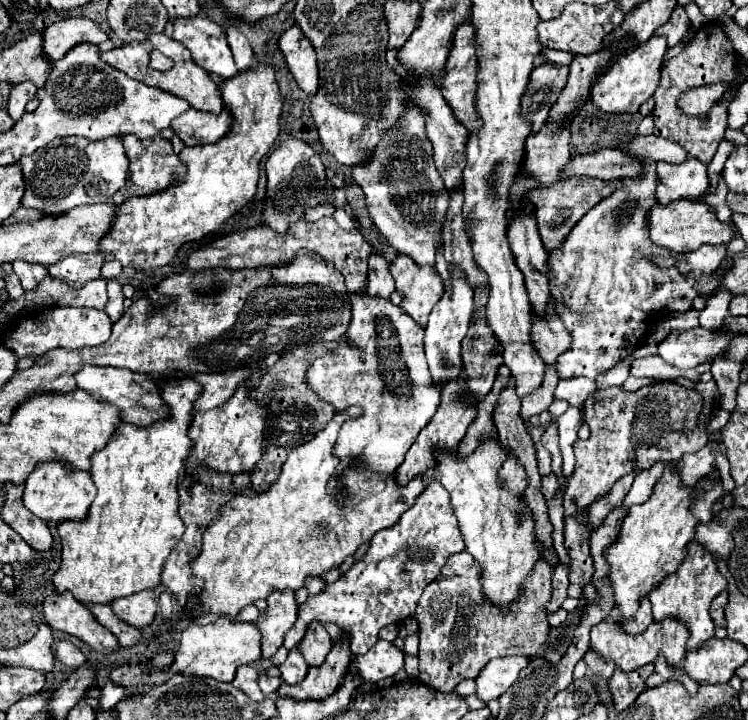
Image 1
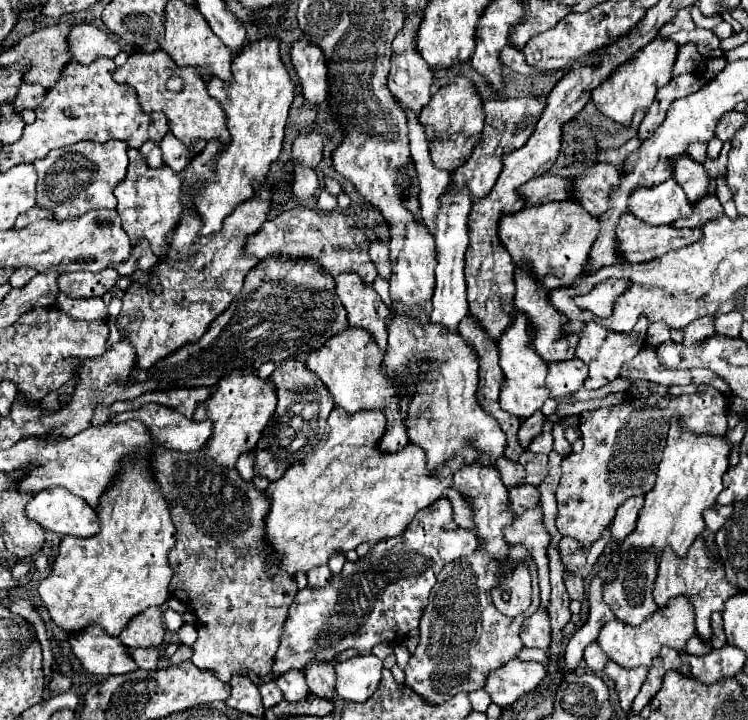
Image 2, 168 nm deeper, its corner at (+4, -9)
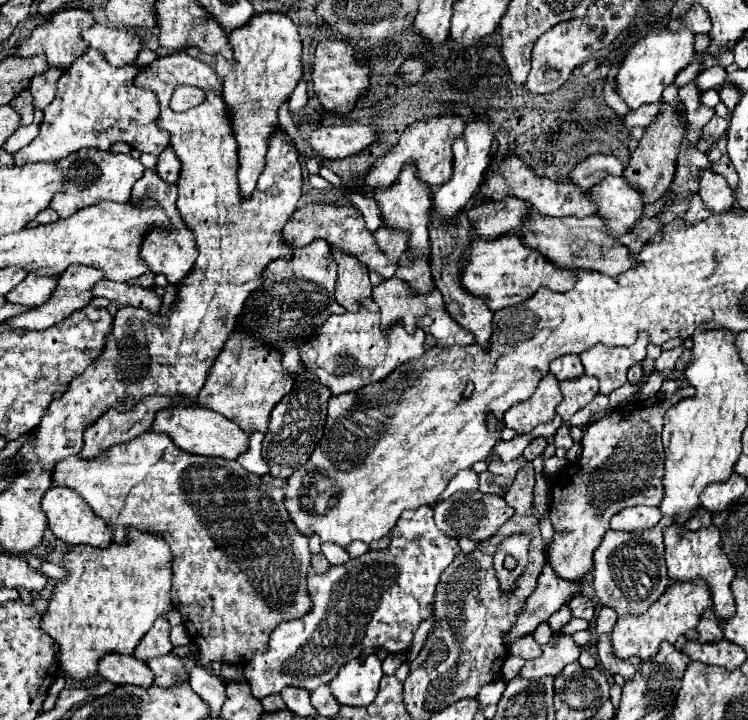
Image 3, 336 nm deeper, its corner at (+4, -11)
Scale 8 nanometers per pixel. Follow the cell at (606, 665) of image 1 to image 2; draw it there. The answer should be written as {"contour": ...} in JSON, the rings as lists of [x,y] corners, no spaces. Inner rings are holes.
{"contour":[[[593,642],[591,646],[585,648],[583,660],[585,660],[585,664],[587,664],[587,668],[589,668],[591,672],[603,672],[603,668],[605,668],[607,662],[609,662],[609,658],[601,652],[601,648],[597,646],[597,642]]]}

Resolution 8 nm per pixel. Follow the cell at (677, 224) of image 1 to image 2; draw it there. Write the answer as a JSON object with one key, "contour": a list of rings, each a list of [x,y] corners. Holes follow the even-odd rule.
{"contour":[[[623,214],[617,224],[617,248],[625,254],[627,262],[647,262],[663,256],[669,250],[677,250],[701,240],[699,228],[675,228],[675,226],[649,226],[633,214]]]}

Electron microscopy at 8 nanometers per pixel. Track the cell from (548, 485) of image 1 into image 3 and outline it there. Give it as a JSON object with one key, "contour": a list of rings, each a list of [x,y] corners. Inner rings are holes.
{"contour":[[[475,490],[475,492],[455,492],[449,500],[435,504],[435,524],[443,534],[447,534],[451,538],[463,538],[465,536],[465,538],[477,540],[477,542],[487,540],[511,516],[513,516],[513,508],[507,506],[505,498],[501,498],[497,494],[483,494],[479,490]]]}

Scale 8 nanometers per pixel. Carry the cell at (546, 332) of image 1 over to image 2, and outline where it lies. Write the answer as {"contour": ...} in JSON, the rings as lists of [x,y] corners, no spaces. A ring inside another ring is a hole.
{"contour":[[[579,358],[569,362],[549,362],[549,374],[545,386],[551,392],[551,398],[569,398],[571,392],[577,392],[587,378],[587,366]]]}

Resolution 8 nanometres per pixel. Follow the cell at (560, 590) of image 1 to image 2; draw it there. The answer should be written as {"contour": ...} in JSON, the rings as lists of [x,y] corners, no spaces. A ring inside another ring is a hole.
{"contour":[[[537,610],[525,620],[521,628],[521,640],[525,646],[543,648],[543,650],[551,644],[551,626],[547,610]]]}

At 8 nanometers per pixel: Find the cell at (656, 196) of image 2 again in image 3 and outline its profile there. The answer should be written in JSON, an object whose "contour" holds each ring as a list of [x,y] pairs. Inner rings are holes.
{"contour":[[[607,176],[607,180],[597,182],[585,194],[595,204],[597,216],[605,222],[613,238],[627,232],[645,210],[641,194],[621,176]]]}

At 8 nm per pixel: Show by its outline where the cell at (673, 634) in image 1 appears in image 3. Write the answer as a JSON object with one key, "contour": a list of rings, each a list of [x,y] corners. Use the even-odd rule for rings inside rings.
{"contour":[[[693,580],[693,584],[671,584],[665,594],[645,612],[637,616],[619,616],[613,628],[613,650],[619,658],[639,656],[641,660],[653,658],[663,640],[675,644],[675,640],[687,630],[695,628],[701,614],[711,608],[709,588],[701,584],[701,580]]]}

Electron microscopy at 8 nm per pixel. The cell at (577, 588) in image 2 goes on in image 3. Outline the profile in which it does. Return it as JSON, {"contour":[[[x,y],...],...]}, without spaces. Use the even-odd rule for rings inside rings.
{"contour":[[[577,596],[569,602],[569,610],[573,614],[573,618],[585,618],[585,620],[591,620],[593,614],[595,614],[595,608],[593,608],[593,602],[587,598],[587,596]]]}

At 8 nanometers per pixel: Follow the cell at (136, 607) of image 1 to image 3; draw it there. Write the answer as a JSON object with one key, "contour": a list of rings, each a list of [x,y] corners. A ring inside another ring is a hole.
{"contour":[[[159,616],[153,624],[153,628],[145,634],[145,638],[139,642],[139,646],[135,648],[135,658],[137,660],[151,660],[157,656],[165,656],[171,652],[173,644],[169,640],[169,630],[171,624],[165,616]]]}

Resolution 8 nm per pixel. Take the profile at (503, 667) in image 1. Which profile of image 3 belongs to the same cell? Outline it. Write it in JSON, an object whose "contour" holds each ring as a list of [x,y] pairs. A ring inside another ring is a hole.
{"contour":[[[561,634],[557,640],[551,640],[543,646],[543,654],[535,660],[525,662],[521,676],[529,680],[539,680],[543,676],[557,676],[563,666],[575,662],[581,654],[581,648],[569,634]]]}

